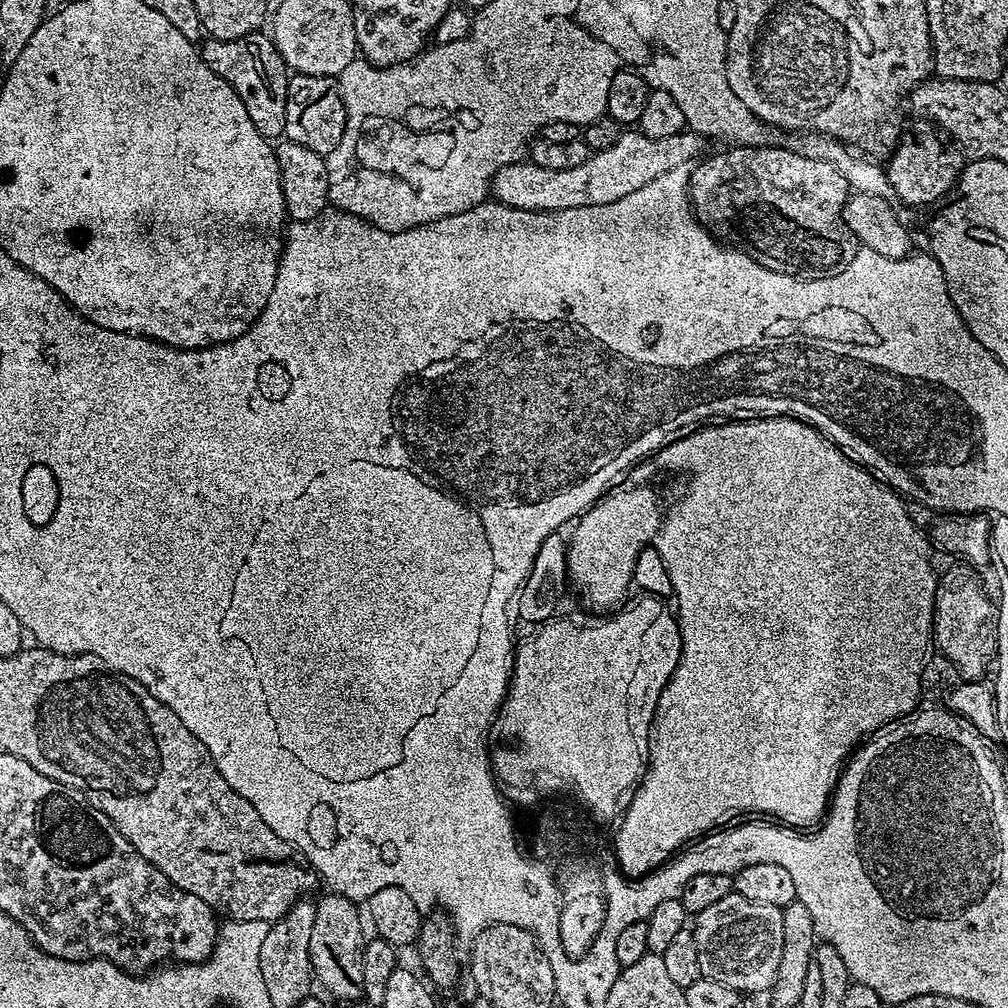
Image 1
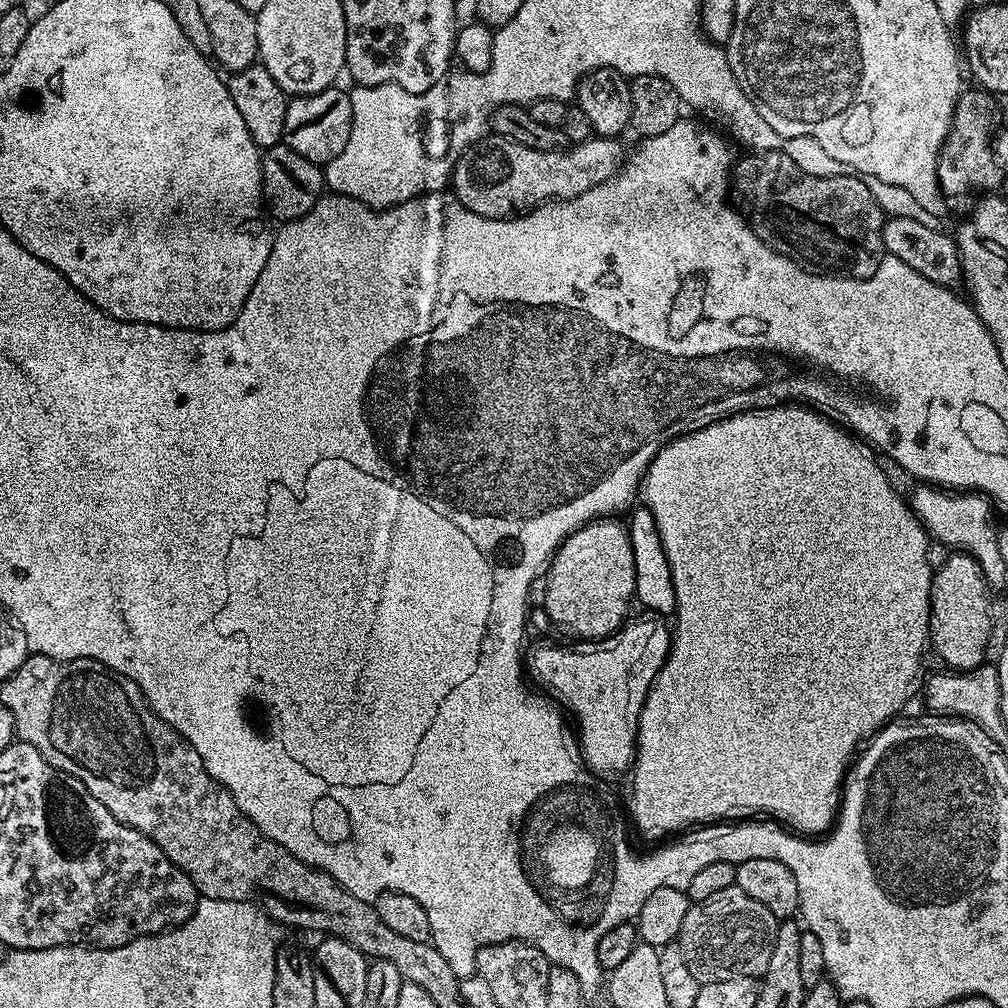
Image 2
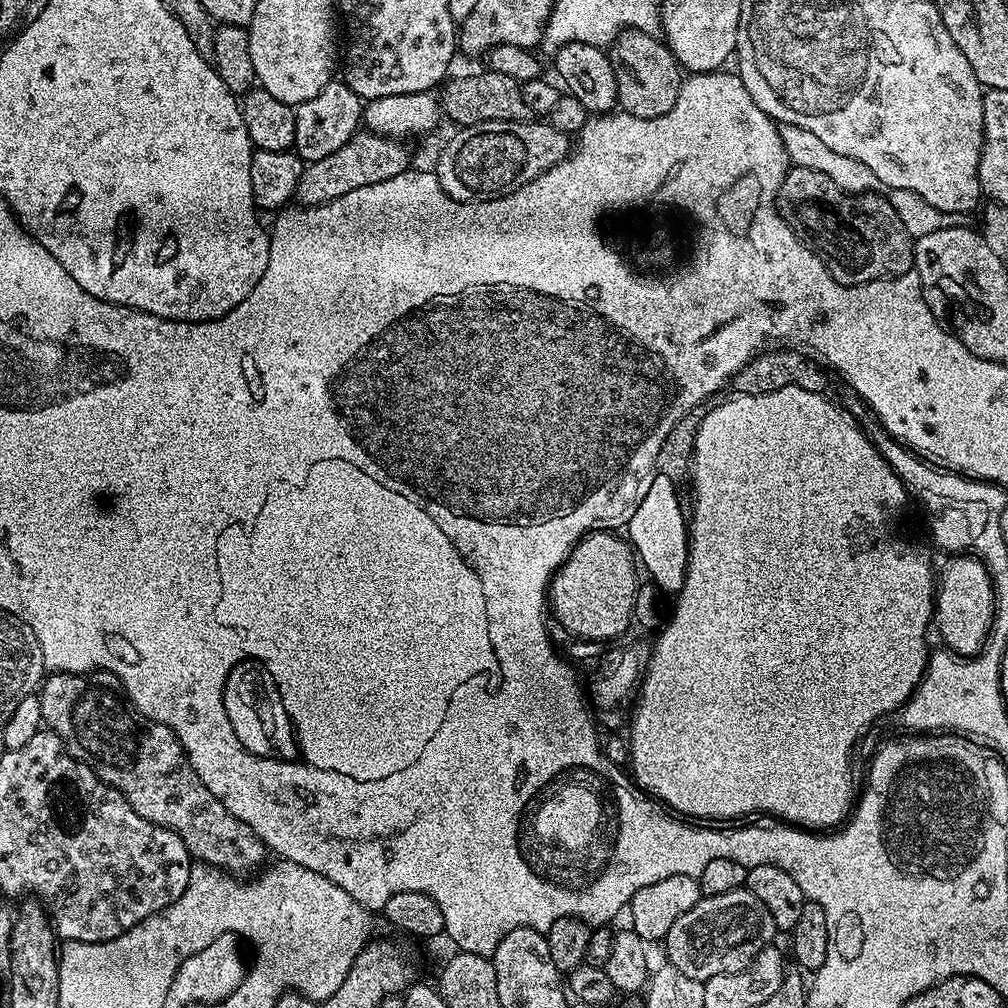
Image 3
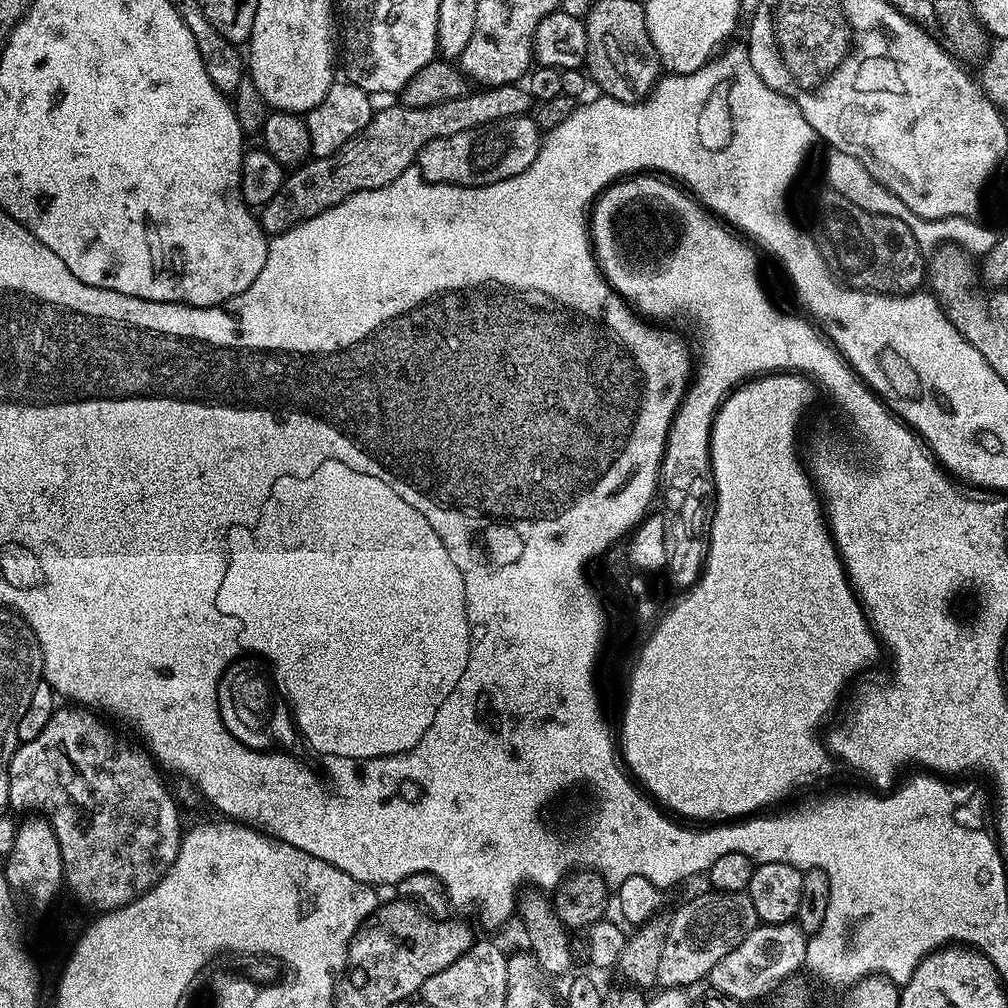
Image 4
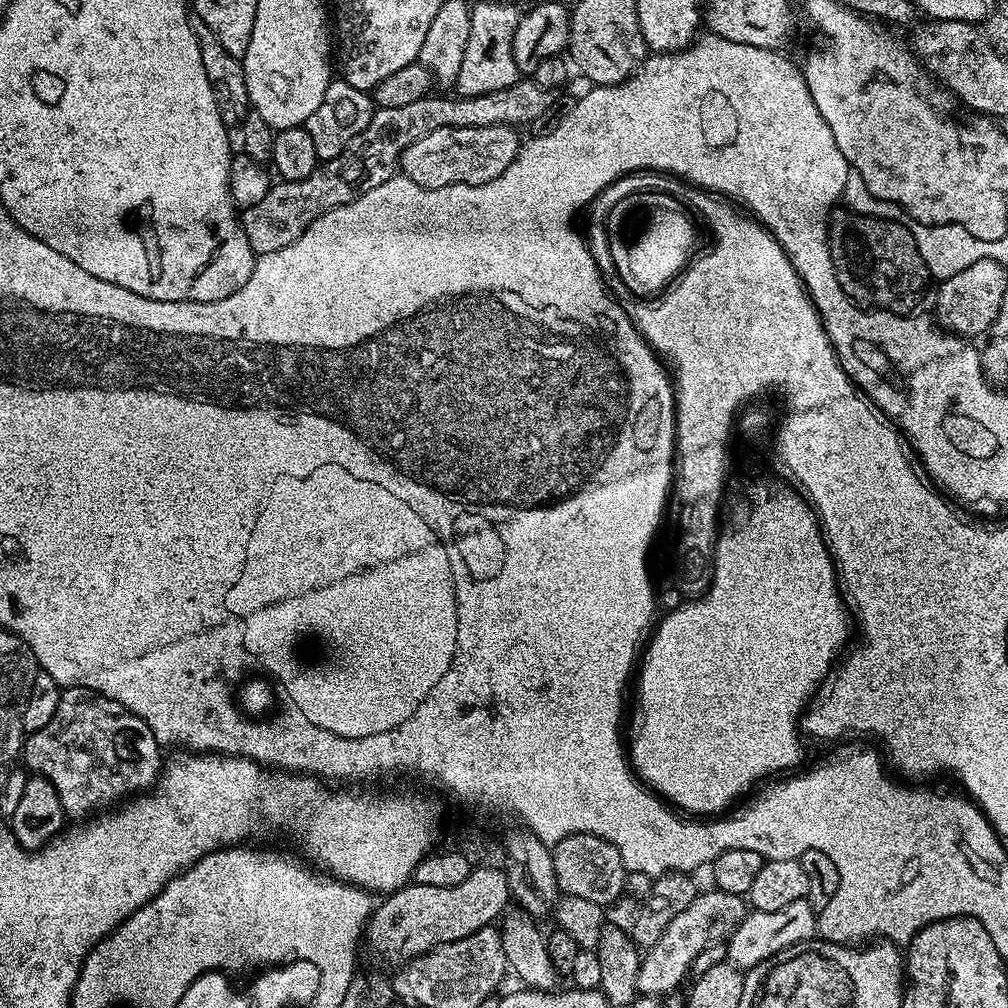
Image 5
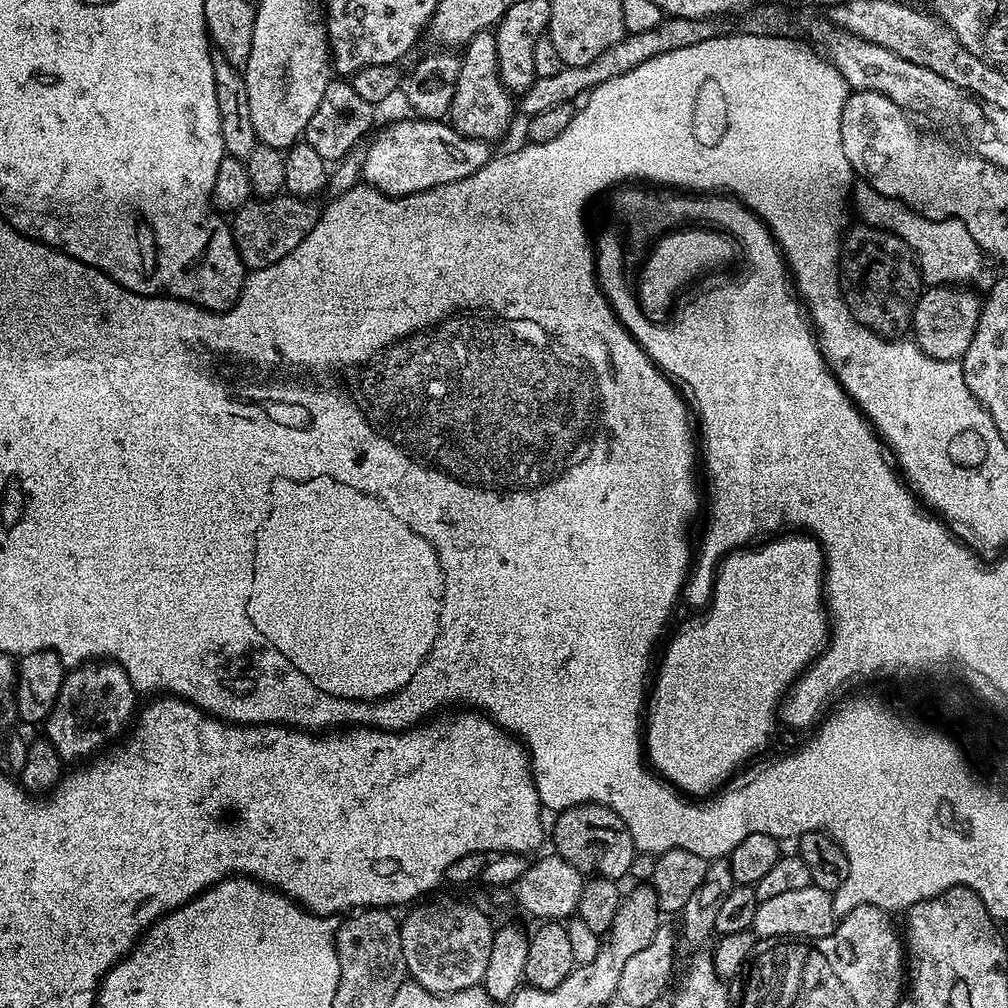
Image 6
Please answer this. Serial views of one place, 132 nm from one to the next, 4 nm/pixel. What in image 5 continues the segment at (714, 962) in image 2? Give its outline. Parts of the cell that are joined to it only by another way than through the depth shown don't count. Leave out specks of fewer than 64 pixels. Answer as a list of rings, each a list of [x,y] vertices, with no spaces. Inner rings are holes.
[[[719,890],[711,891],[701,891],[697,894],[694,902],[690,902],[690,906],[686,906],[686,910],[682,910],[682,914],[675,916],[664,927],[662,938],[658,938],[658,942],[654,942],[654,946],[643,953],[640,961],[640,969],[637,974],[636,990],[639,995],[664,998],[669,994],[675,993],[677,991],[676,986],[683,980],[684,974],[692,972],[692,964],[698,958],[698,954],[702,954],[702,950],[706,950],[708,944],[723,941],[725,938],[731,936],[732,931],[744,921],[746,915],[745,897],[726,894]]]

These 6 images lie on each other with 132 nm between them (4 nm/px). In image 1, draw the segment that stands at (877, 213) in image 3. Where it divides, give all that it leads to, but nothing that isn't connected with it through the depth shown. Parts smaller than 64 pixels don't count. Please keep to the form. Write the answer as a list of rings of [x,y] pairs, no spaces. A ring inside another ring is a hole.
[[[732,146],[727,149],[729,152],[720,152],[717,156],[710,157],[709,160],[701,159],[699,163],[691,169],[688,178],[688,198],[692,201],[693,211],[699,223],[722,242],[729,239],[727,237],[728,235],[732,235],[733,238],[737,240],[733,241],[735,241],[743,251],[747,252],[749,256],[755,256],[756,263],[766,266],[775,272],[783,272],[785,276],[795,276],[798,280],[821,280],[822,278],[833,276],[842,270],[846,270],[846,266],[854,258],[854,254],[858,250],[858,241],[856,237],[853,236],[851,230],[844,225],[844,217],[842,215],[844,204],[848,201],[850,195],[848,179],[828,160],[815,160],[814,158],[805,156],[803,151],[800,150],[791,152],[788,148],[768,147],[769,146]]]

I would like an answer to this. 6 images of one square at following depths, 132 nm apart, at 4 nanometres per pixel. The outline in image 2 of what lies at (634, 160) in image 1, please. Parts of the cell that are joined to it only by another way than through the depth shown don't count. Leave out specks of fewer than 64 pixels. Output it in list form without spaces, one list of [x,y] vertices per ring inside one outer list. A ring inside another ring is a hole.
[[[499,134],[485,135],[472,145],[452,171],[451,195],[462,208],[491,220],[505,219],[517,210],[528,210],[550,200],[566,200],[606,182],[620,171],[626,148],[616,138],[593,138],[563,152],[536,150]]]

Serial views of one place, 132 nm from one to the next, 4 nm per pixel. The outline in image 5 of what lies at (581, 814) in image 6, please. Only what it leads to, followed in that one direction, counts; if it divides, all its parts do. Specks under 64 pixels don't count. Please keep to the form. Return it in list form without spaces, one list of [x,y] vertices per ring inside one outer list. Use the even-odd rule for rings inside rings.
[[[570,834],[552,848],[552,861],[557,889],[565,896],[584,898],[601,906],[609,906],[625,895],[626,869],[618,850],[610,842],[594,834]]]

